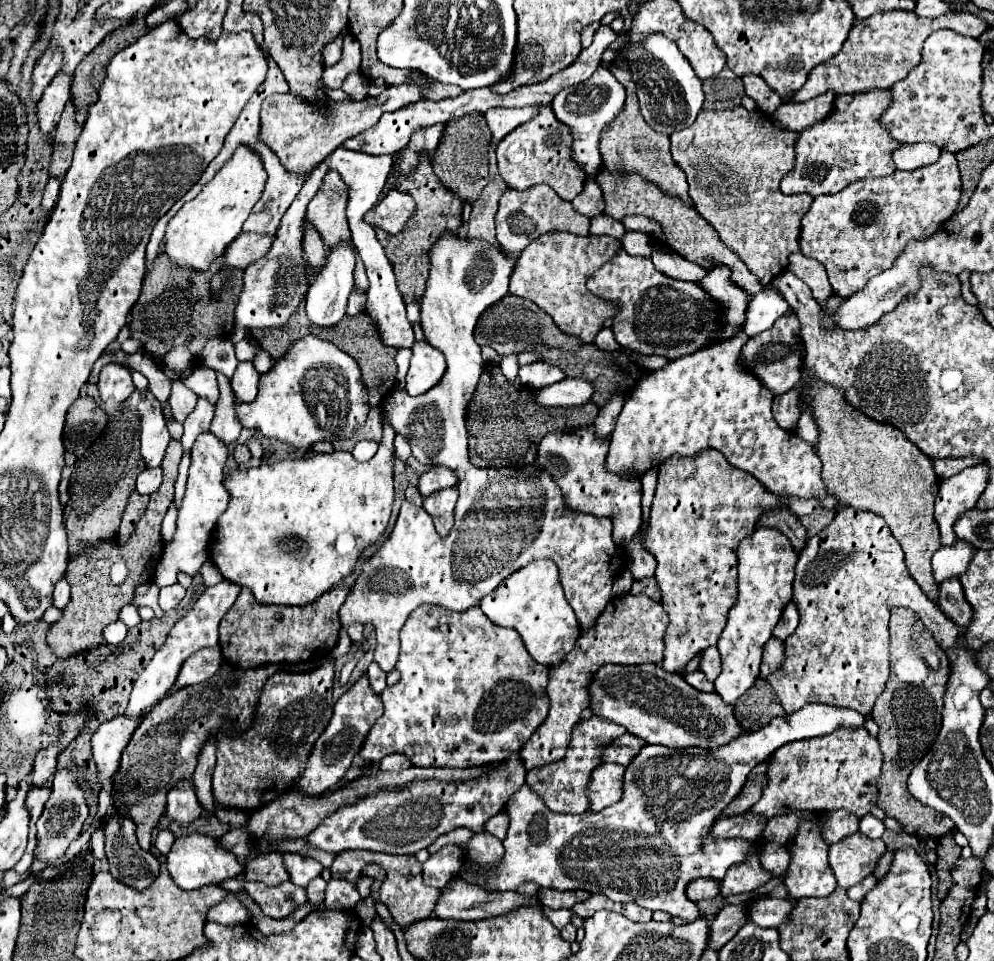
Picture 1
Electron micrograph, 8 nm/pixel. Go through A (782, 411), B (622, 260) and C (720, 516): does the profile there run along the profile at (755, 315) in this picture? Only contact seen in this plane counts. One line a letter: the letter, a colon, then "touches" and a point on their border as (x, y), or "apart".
A: apart
B: apart
C: apart

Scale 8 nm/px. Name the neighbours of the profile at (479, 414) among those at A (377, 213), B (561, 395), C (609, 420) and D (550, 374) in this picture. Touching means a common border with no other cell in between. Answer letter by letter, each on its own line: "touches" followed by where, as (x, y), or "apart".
A: apart
B: touches (556, 406)
C: touches (596, 416)
D: touches (524, 385)

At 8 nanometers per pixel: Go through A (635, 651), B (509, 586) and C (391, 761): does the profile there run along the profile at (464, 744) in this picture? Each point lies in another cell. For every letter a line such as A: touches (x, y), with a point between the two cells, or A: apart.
A: touches (547, 713)
B: touches (517, 632)
C: touches (399, 754)

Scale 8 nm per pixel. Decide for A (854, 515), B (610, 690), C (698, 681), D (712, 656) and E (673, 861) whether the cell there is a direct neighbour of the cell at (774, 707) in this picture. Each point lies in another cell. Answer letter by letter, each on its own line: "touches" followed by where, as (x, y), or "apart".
A: touches (777, 695)
B: touches (737, 719)
C: apart
D: apart
E: touches (765, 725)

